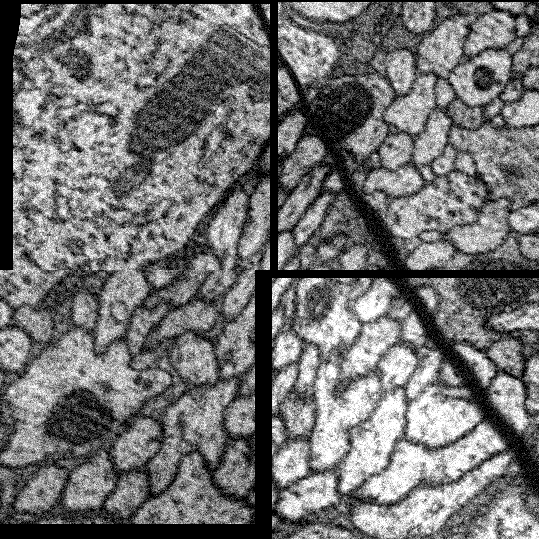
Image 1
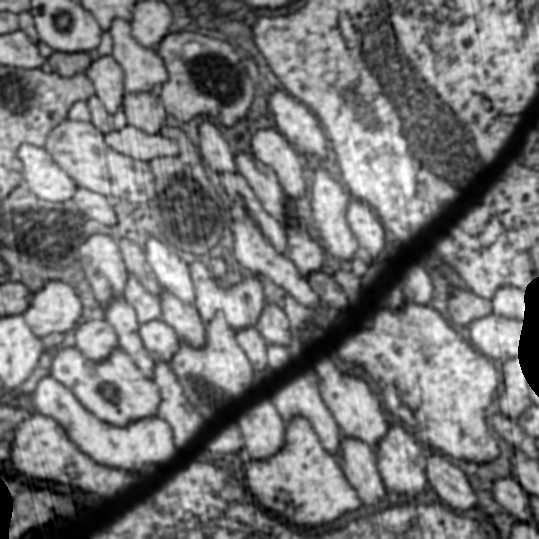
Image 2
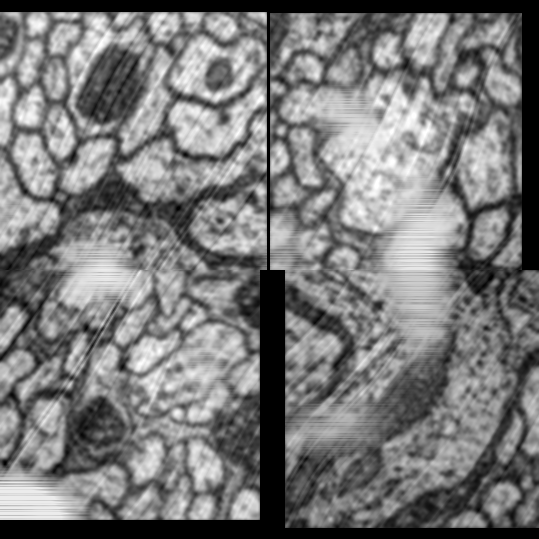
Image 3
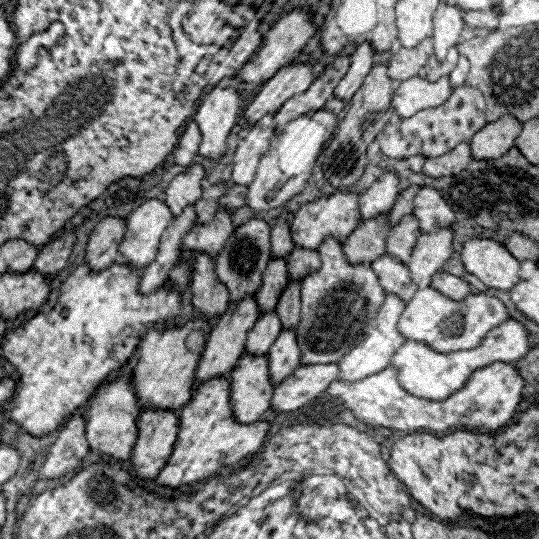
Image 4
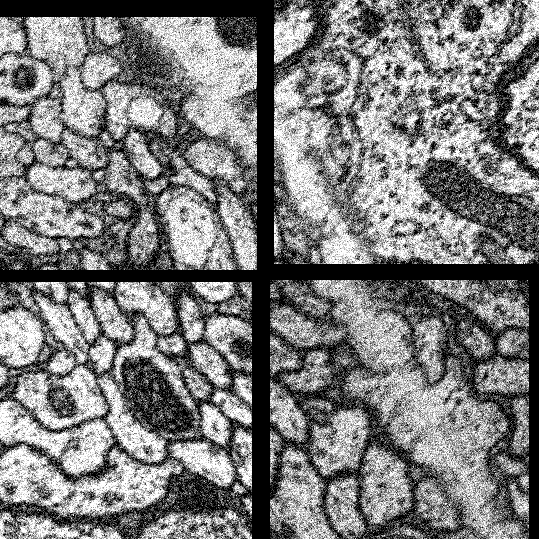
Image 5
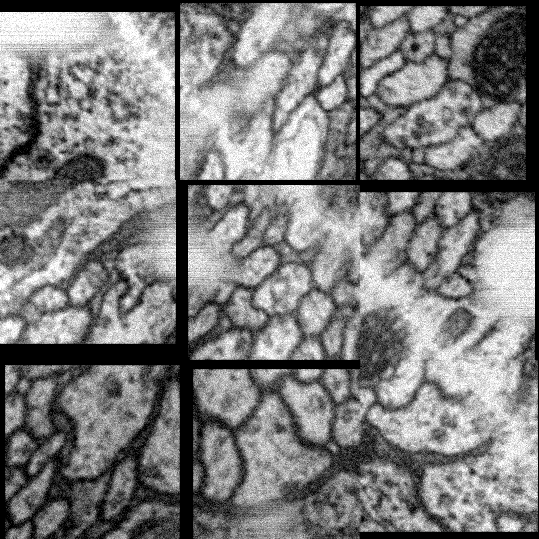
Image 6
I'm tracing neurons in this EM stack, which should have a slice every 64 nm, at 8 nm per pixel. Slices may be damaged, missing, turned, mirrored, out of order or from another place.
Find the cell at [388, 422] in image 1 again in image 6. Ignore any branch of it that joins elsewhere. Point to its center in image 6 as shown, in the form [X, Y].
[400, 391]

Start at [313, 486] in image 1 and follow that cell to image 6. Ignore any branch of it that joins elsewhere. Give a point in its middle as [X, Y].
[357, 420]

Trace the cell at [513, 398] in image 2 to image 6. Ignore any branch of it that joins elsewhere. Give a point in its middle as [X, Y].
[40, 401]

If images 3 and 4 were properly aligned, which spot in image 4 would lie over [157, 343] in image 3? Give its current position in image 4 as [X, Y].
[421, 93]

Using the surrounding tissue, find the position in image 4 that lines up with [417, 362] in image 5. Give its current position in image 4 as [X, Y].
[123, 256]

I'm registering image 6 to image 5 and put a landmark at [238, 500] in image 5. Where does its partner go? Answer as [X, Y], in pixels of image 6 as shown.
[332, 466]

